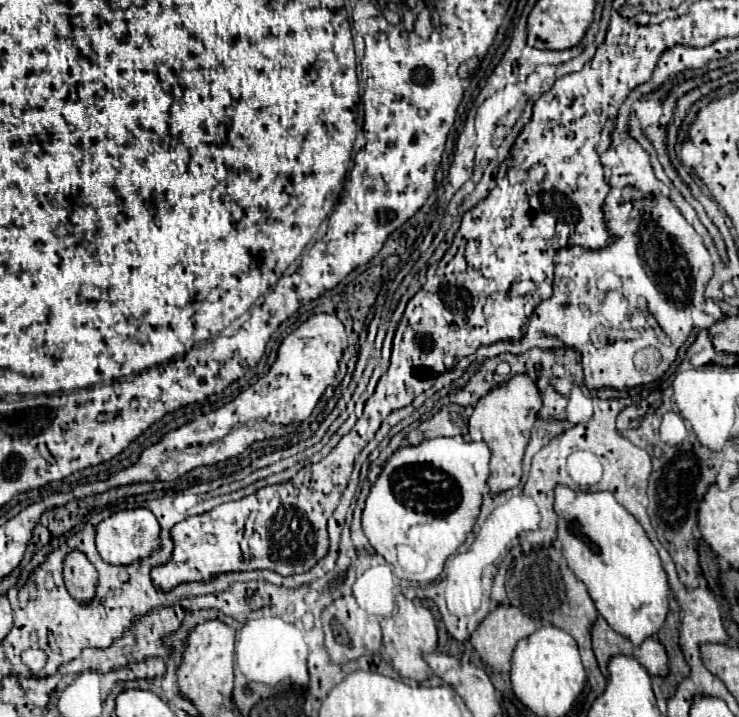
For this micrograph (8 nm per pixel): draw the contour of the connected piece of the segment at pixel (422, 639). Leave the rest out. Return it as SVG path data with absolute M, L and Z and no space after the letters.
M400 594L396 616L382 620L382 632L384 632L384 650L390 654L394 670L400 676L416 680L416 682L428 680L430 668L428 668L428 664L424 662L422 656L426 652L434 652L436 646L438 646L436 624L434 624L430 610L423 607L418 599L410 600Z

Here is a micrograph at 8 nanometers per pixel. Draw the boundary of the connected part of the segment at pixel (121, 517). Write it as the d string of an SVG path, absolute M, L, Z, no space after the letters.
M146 508L116 512L108 520L104 520L96 530L96 548L102 560L108 564L128 566L138 558L150 556L158 546L160 546L160 524L156 516Z

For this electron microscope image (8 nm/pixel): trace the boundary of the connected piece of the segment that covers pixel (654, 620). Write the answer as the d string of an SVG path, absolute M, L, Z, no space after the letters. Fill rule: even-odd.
M556 486L556 504L554 508L556 514L560 516L558 520L558 534L560 534L560 544L562 544L562 554L568 560L570 570L576 574L578 580L582 580L588 588L590 598L594 600L600 616L624 638L630 638L634 642L634 646L640 646L646 638L654 636L662 622L666 620L668 614L668 600L670 600L670 584L668 584L668 576L662 568L660 556L656 552L656 548L652 546L650 538L646 536L646 532L642 530L640 522L622 506L616 502L616 498L610 492L574 492L566 486ZM566 520L578 520L582 534L586 534L594 544L598 544L600 552L594 554L590 552L590 548L586 546L586 542L578 536L574 536L572 532L568 532L568 524Z

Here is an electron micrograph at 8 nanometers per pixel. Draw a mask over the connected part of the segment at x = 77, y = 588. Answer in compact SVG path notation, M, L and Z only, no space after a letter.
M72 552L64 560L64 582L74 600L88 602L96 594L98 572L82 552Z

